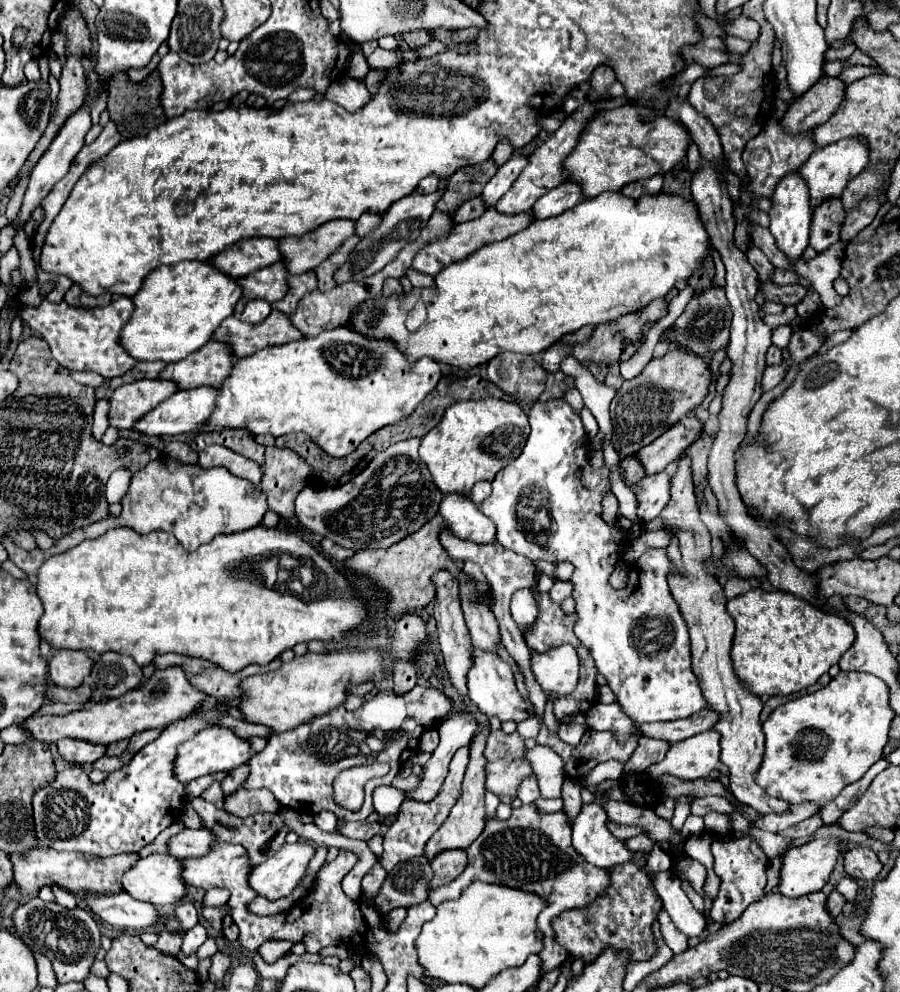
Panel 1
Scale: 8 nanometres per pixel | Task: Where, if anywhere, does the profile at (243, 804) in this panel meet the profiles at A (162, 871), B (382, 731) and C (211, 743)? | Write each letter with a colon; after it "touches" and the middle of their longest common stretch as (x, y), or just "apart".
A: apart
B: touches (267, 790)
C: apart

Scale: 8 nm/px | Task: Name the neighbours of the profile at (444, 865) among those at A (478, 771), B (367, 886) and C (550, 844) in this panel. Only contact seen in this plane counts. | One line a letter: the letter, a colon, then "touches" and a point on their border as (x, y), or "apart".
A: touches (446, 850)
B: apart
C: touches (456, 876)

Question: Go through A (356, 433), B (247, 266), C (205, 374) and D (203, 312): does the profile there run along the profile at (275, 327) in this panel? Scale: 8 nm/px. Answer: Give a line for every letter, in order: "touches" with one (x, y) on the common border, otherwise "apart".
A: touches (267, 347)
B: apart
C: touches (225, 343)
D: touches (219, 325)

